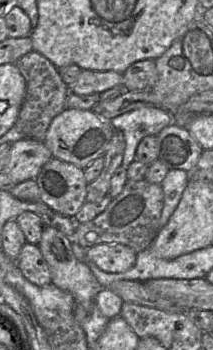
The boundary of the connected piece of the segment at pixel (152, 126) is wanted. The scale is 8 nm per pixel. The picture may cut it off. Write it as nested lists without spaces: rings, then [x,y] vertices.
[[[155,106],[135,109],[110,120],[114,129],[122,131],[125,139],[125,150],[121,166],[127,168],[136,160],[136,148],[139,142],[149,135],[157,135],[172,122],[173,113]]]

